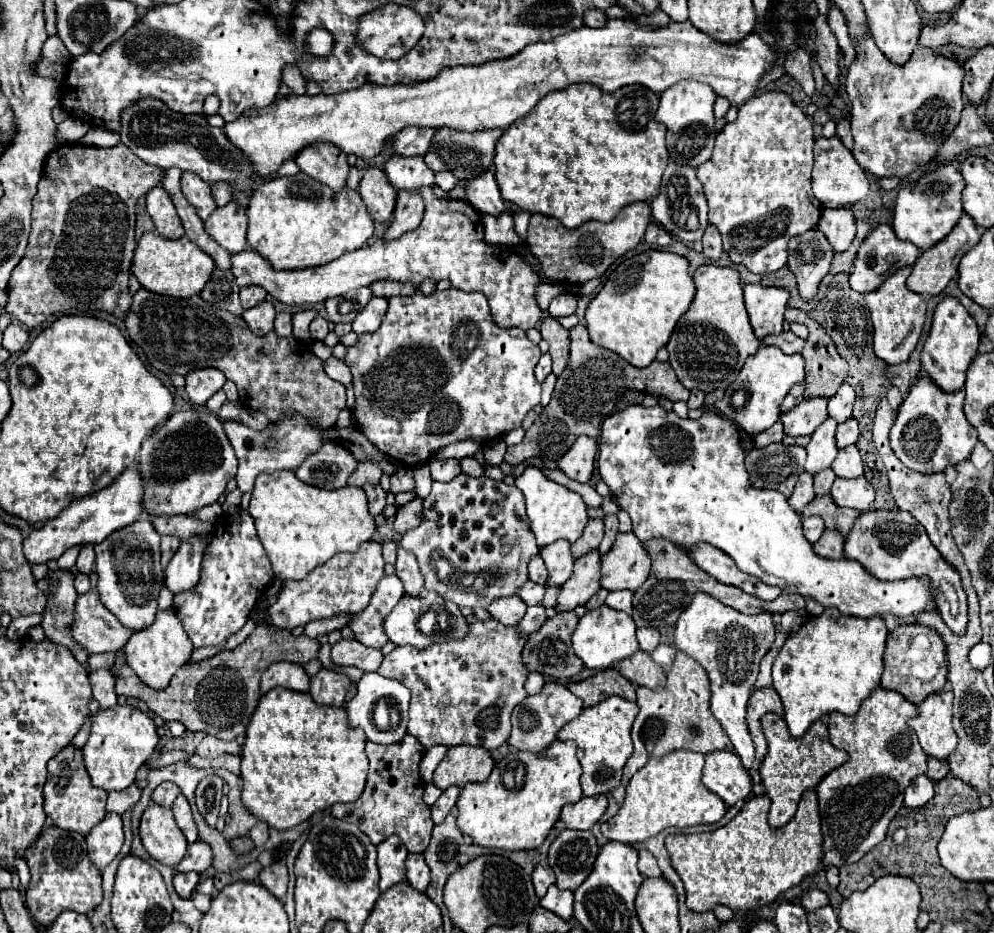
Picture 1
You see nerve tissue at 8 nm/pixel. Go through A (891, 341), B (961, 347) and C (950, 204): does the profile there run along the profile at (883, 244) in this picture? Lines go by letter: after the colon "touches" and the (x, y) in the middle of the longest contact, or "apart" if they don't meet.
A: touches (887, 279)
B: apart
C: touches (904, 239)

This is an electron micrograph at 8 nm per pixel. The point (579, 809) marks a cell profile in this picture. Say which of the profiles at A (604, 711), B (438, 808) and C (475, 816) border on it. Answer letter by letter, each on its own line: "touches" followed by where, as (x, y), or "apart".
A: touches (594, 794)
B: apart
C: touches (566, 804)

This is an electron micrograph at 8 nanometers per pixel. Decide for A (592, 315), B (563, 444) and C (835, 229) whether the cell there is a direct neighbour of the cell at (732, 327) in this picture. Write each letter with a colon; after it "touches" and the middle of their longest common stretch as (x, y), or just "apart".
A: touches (686, 310)
B: touches (677, 377)
C: apart

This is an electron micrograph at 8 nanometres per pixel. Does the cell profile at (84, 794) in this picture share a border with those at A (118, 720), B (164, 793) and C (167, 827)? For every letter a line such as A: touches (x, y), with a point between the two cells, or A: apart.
A: touches (90, 776)
B: apart
C: apart

